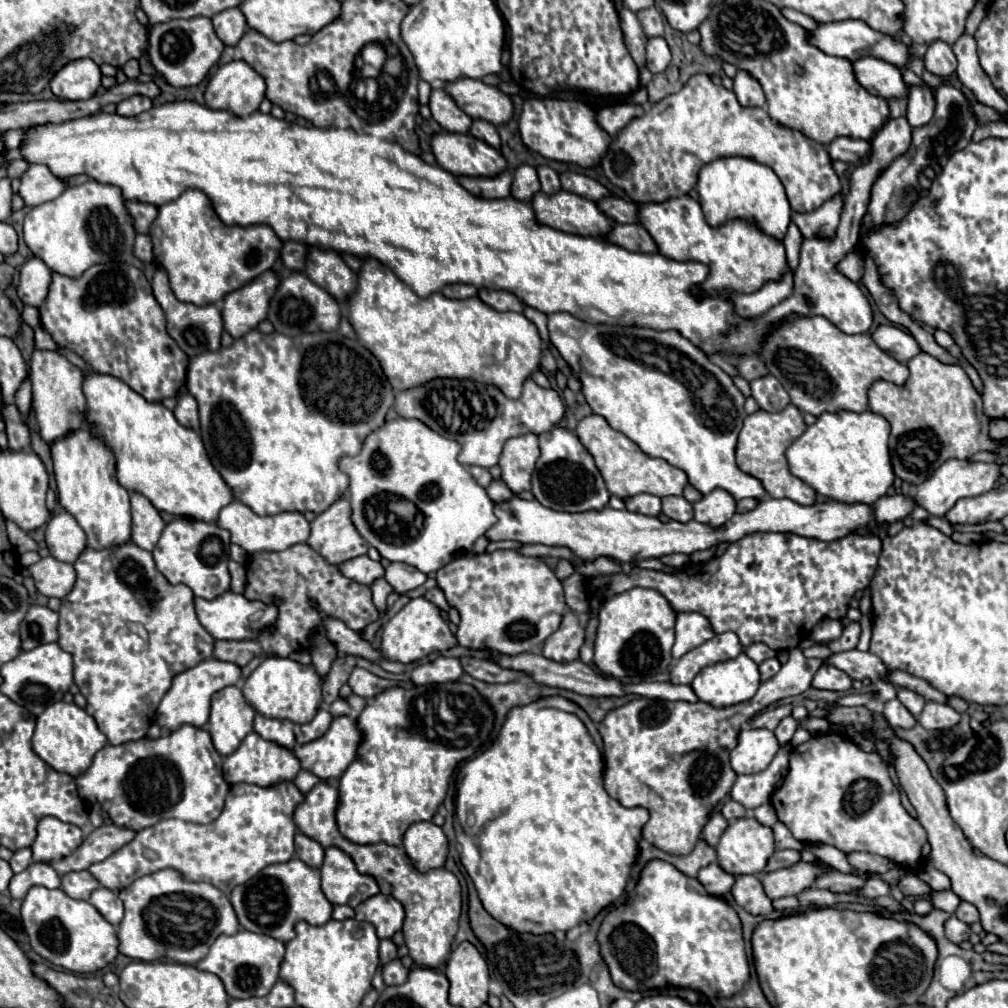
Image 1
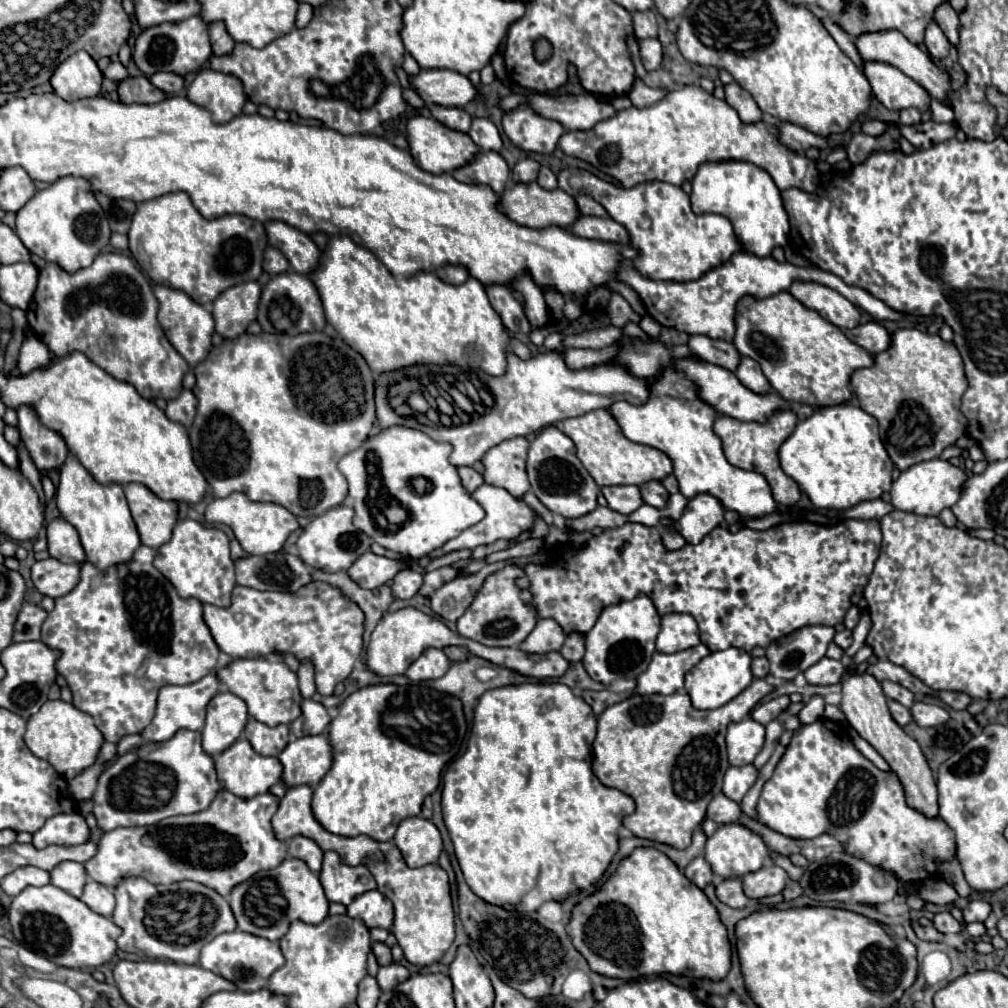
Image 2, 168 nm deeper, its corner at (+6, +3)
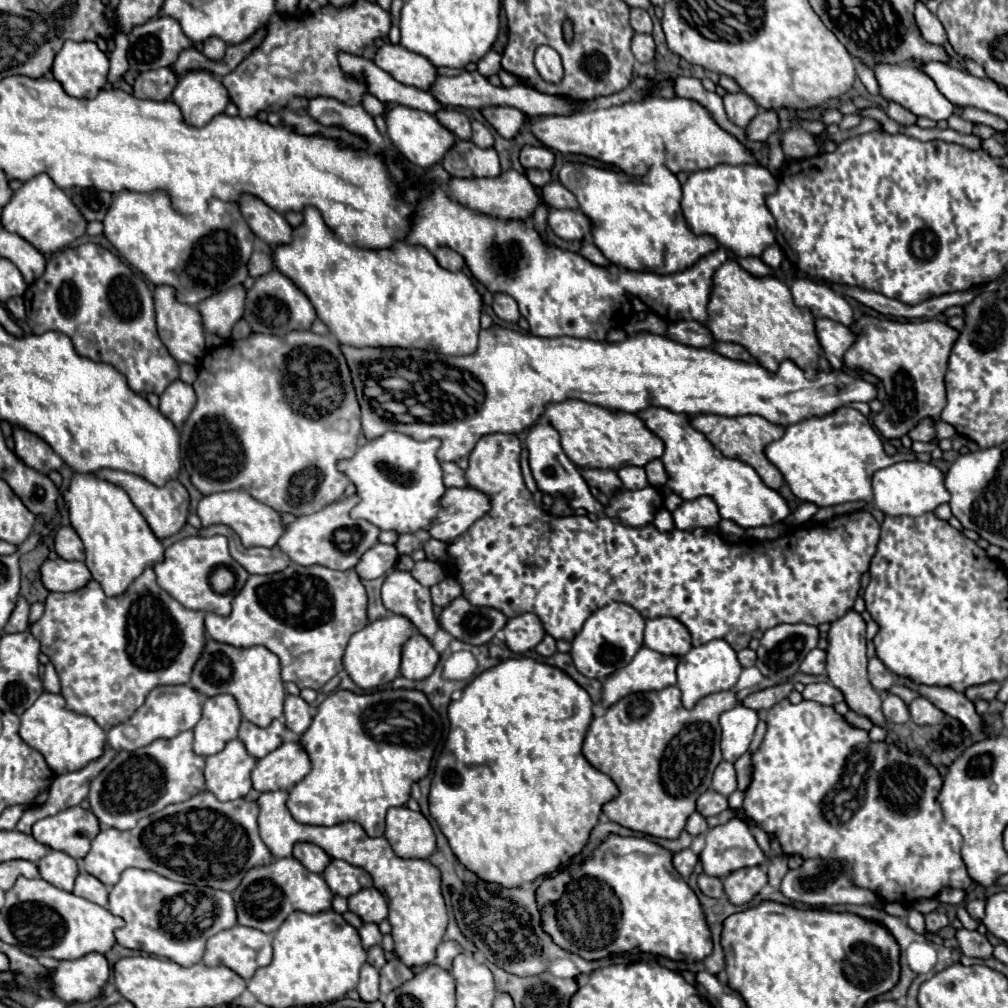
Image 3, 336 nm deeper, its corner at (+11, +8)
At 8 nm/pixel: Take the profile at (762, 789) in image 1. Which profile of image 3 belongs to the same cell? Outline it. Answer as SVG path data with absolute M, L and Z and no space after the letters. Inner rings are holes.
M720 762L714 776L712 776L712 790L720 792L722 796L730 796L736 790L736 770L730 762Z

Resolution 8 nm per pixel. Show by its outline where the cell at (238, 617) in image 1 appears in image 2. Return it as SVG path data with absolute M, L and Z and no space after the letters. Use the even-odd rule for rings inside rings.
M311 581L297 593L257 591L235 585L229 607L203 605L203 619L219 645L233 659L267 657L273 651L289 651L297 659L311 659L315 665L315 685L321 695L333 695L335 685L345 681L361 657L363 613L341 589Z

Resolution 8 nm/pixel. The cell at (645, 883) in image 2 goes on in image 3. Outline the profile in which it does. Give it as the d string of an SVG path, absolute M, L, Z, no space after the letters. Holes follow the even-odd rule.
M610 834L596 848L596 854L580 864L566 866L552 878L544 878L544 882L536 888L536 902L540 904L544 932L548 932L560 948L570 950L584 960L632 954L634 950L652 952L670 960L704 960L712 952L710 928L696 894L670 862L672 854L646 838Z

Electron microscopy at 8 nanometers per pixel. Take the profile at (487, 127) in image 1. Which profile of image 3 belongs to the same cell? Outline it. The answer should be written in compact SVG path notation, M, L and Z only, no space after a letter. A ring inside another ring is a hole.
M472 122L472 142L478 148L492 148L494 138L492 138L490 130L482 122Z

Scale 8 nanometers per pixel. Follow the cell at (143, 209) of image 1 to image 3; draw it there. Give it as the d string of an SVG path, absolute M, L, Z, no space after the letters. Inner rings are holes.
M68 188L64 190L68 198L80 208L80 214L90 222L90 220L102 220L108 206L110 206L110 194L100 192L94 188Z

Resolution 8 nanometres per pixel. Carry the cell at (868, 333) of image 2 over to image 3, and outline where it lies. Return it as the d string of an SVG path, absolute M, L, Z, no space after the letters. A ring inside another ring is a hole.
M818 318L816 320L816 336L818 336L820 344L822 344L826 360L836 370L842 370L842 366L844 366L844 362L842 362L844 352L854 344L856 334L848 326L840 324L840 322Z

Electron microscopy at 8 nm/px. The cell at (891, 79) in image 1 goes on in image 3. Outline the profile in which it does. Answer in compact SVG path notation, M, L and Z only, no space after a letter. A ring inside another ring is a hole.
M880 64L876 70L876 78L880 82L880 94L886 98L886 100L892 100L892 102L898 102L902 104L904 108L908 108L912 114L916 116L924 116L924 118L930 118L934 122L938 120L948 120L954 112L954 104L936 88L934 80L930 76L924 76L922 70L910 66L910 64L894 64L894 66L888 66L888 64Z

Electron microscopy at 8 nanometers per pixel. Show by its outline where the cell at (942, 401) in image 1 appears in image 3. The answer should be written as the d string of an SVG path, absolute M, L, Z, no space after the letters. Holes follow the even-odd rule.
M862 316L850 328L858 332L858 336L844 354L844 364L850 370L860 368L882 380L886 390L884 408L874 418L878 432L892 440L906 436L926 416L940 420L940 412L946 404L946 362L960 332L940 320L900 322L876 316Z

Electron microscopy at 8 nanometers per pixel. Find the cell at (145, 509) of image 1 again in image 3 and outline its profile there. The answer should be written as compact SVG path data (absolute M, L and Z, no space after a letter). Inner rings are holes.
M100 470L100 472L96 472L96 476L102 478L102 480L108 480L110 484L120 486L130 496L132 504L146 518L146 522L150 524L150 528L156 534L156 538L160 538L160 540L170 538L170 536L178 534L184 528L186 518L188 518L190 496L188 496L188 490L180 484L180 480L168 480L166 484L156 486L156 484L136 476L136 474L128 474L128 472L120 472L120 470Z

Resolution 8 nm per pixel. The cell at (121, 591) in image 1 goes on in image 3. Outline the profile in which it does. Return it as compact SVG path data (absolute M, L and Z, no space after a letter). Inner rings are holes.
M150 568L130 584L126 594L116 598L108 598L96 580L90 580L76 592L50 592L44 614L30 632L38 638L42 652L50 658L60 676L60 694L66 700L66 708L94 718L104 732L128 722L130 716L144 704L152 688L164 684L188 684L192 666L206 646L204 614L184 608L178 600L164 592Z

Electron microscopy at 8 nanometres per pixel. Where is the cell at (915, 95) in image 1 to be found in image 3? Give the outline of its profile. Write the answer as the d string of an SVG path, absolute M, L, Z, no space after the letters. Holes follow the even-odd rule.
M890 102L890 106L888 106L886 114L888 114L894 122L898 122L898 124L902 124L902 126L916 124L916 120L918 120L912 112L908 112L904 106L900 106L900 104L896 104L896 102Z

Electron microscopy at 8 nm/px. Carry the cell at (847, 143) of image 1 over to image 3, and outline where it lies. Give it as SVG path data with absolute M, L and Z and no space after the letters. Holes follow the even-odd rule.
M762 110L758 112L752 122L744 128L746 138L752 142L766 142L772 132L778 130L778 116L774 110Z

